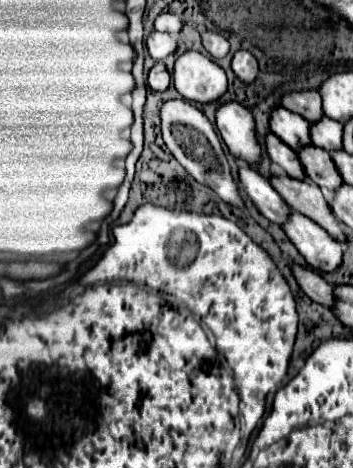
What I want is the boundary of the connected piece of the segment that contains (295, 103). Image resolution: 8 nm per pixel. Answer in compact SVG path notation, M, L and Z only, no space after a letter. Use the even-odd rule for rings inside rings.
M296 90L296 92L286 92L282 96L282 106L288 108L290 112L300 114L308 122L316 122L322 118L322 100L316 90Z

